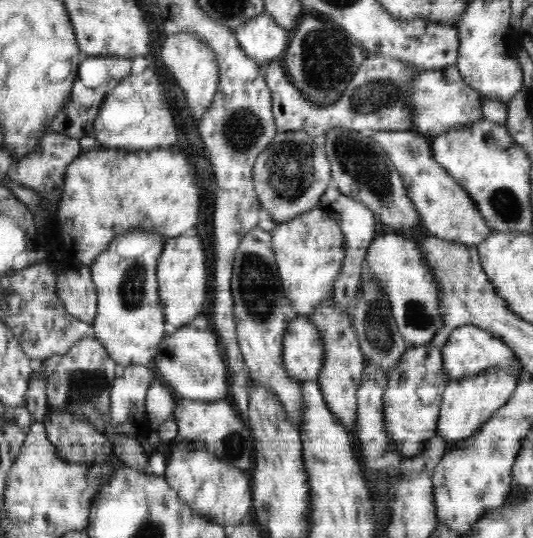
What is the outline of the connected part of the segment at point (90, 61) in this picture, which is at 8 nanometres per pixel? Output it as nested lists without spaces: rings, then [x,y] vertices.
[[[83,56],[73,81],[71,94],[63,108],[45,125],[52,132],[80,139],[93,133],[93,125],[107,93],[129,73],[132,60],[120,56]]]

